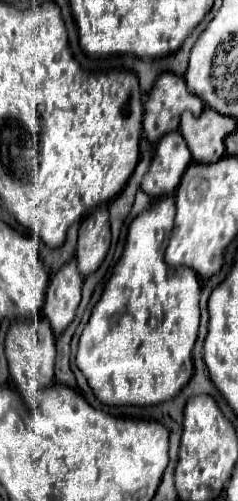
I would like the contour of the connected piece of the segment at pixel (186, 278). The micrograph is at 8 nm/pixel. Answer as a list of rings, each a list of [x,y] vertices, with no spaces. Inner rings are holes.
[[[173,197],[155,199],[129,225],[127,243],[119,263],[115,265],[101,299],[81,333],[75,363],[87,377],[95,397],[107,405],[155,405],[173,399],[193,375],[191,351],[199,331],[199,277],[191,269],[169,269],[163,261],[163,249],[173,229],[175,201]]]

